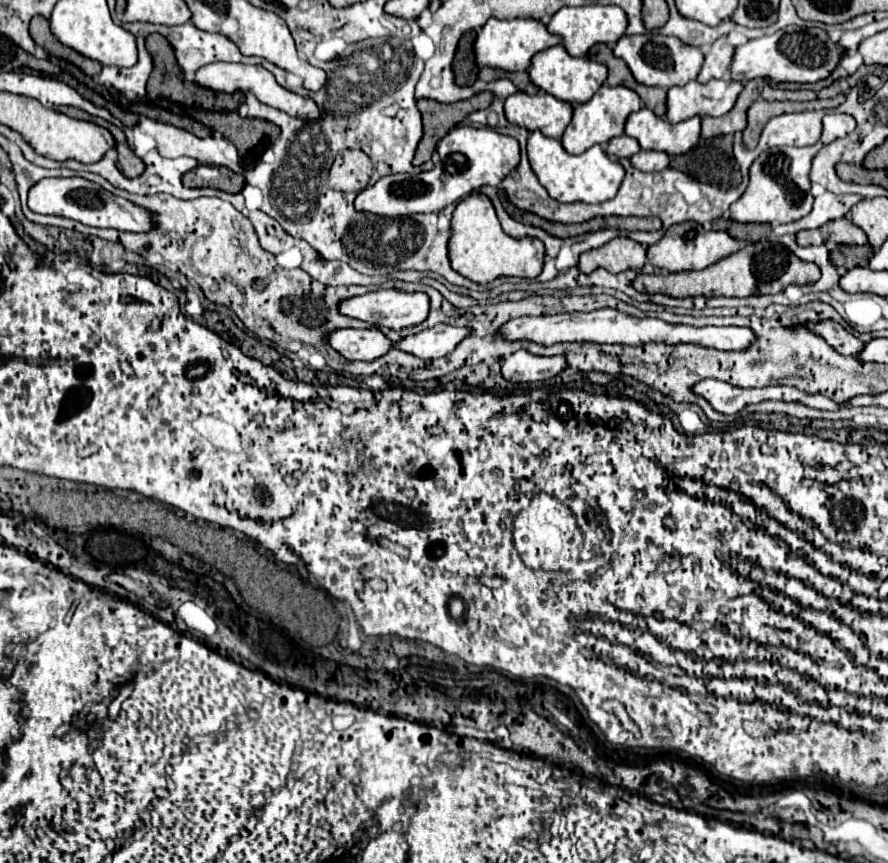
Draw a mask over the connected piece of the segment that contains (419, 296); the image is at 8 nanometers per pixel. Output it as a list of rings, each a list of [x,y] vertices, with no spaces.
[[[394,289],[374,291],[374,293],[360,295],[360,297],[342,299],[338,303],[338,311],[346,317],[360,319],[360,321],[366,321],[370,325],[382,325],[382,327],[398,331],[398,329],[404,329],[404,327],[410,327],[410,325],[418,325],[426,319],[426,315],[428,315],[428,295],[426,293],[398,293]]]

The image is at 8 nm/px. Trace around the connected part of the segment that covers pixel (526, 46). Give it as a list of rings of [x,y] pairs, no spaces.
[[[488,19],[486,25],[478,31],[476,41],[474,41],[476,65],[504,69],[504,71],[526,71],[534,53],[560,45],[560,41],[562,39],[558,35],[552,35],[546,31],[544,23],[534,21],[534,19],[512,19],[512,21]]]

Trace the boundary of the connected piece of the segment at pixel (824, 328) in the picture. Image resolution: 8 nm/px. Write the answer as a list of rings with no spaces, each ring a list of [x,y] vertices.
[[[830,319],[816,321],[816,323],[808,321],[806,329],[812,331],[814,335],[822,337],[840,355],[854,355],[858,351],[858,347],[862,345],[860,339],[856,339],[850,331],[846,331],[842,325],[838,325],[836,321],[830,321]]]

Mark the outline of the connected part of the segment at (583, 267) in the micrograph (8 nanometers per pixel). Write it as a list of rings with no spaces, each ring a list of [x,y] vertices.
[[[616,237],[610,243],[602,245],[600,249],[592,249],[580,255],[578,269],[582,273],[592,273],[594,269],[602,267],[610,273],[622,273],[626,269],[640,271],[646,261],[646,249],[642,255],[642,245],[628,239],[628,237]]]

